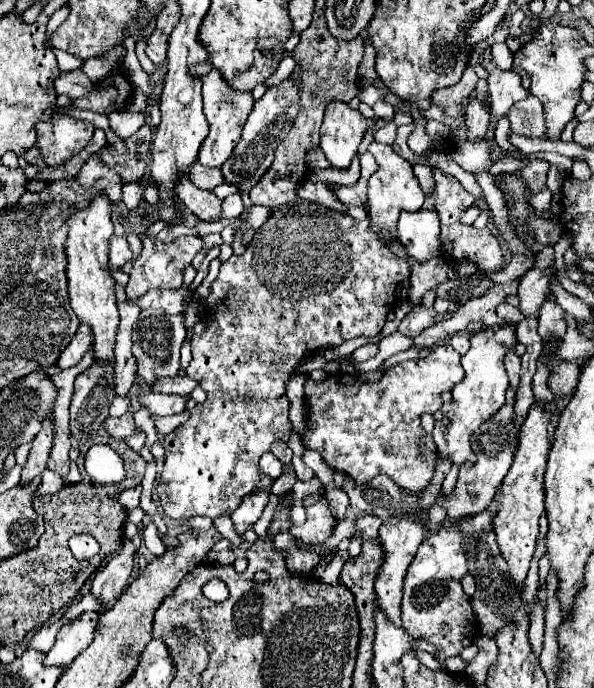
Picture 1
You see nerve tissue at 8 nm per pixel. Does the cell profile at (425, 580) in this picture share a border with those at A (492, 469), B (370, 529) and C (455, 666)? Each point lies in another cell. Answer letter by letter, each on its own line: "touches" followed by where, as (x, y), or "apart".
A: touches (467, 515)
B: apart
C: touches (449, 657)

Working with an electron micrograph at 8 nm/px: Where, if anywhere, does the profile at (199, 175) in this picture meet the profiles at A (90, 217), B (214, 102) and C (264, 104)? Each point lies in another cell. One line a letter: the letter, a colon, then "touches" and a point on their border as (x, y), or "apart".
A: apart
B: touches (208, 165)
C: touches (222, 174)

